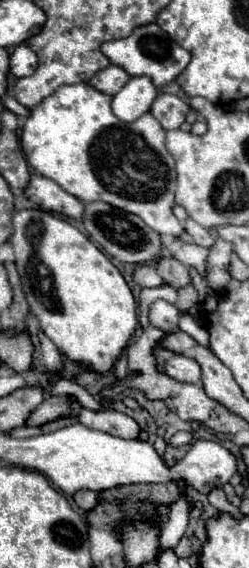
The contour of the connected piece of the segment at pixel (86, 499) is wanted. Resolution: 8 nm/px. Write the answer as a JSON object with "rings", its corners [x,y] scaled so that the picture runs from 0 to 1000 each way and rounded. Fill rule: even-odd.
{"rings":[[[325,863],[325,866],[309,866],[293,877],[301,877],[309,891],[317,891],[317,894],[333,894],[333,898],[365,898],[365,894],[390,887],[390,866]]]}

